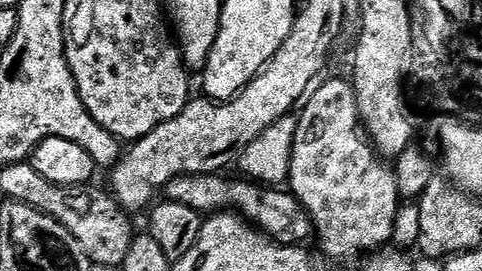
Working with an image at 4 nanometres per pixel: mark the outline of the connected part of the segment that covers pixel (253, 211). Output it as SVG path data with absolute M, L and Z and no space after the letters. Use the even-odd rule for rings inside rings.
M196 173L194 177L177 177L167 186L168 200L183 203L202 215L220 214L236 210L249 225L283 246L304 246L313 233L313 220L307 210L298 203L292 192L281 187L266 187L248 179L240 179L232 185L225 175ZM234 205L234 207L232 207Z

